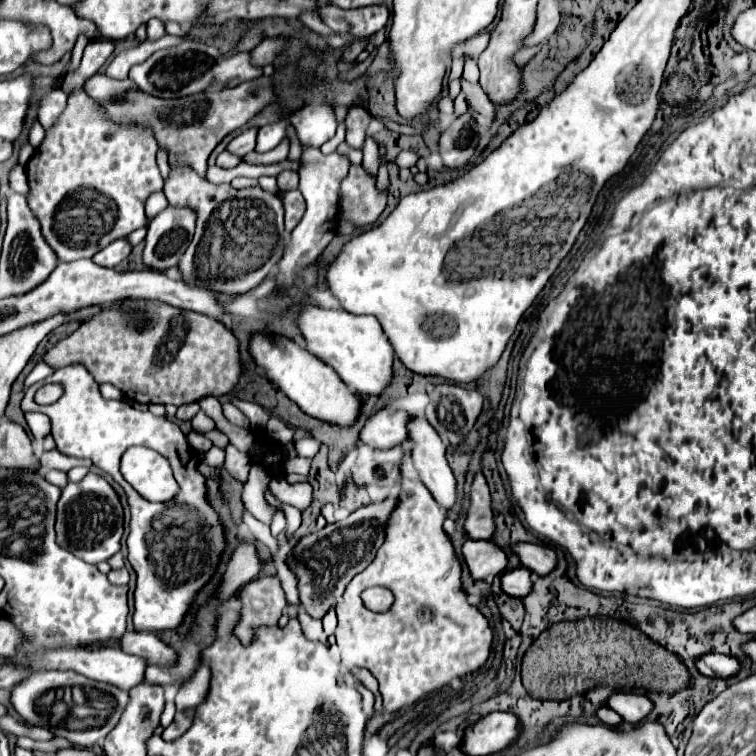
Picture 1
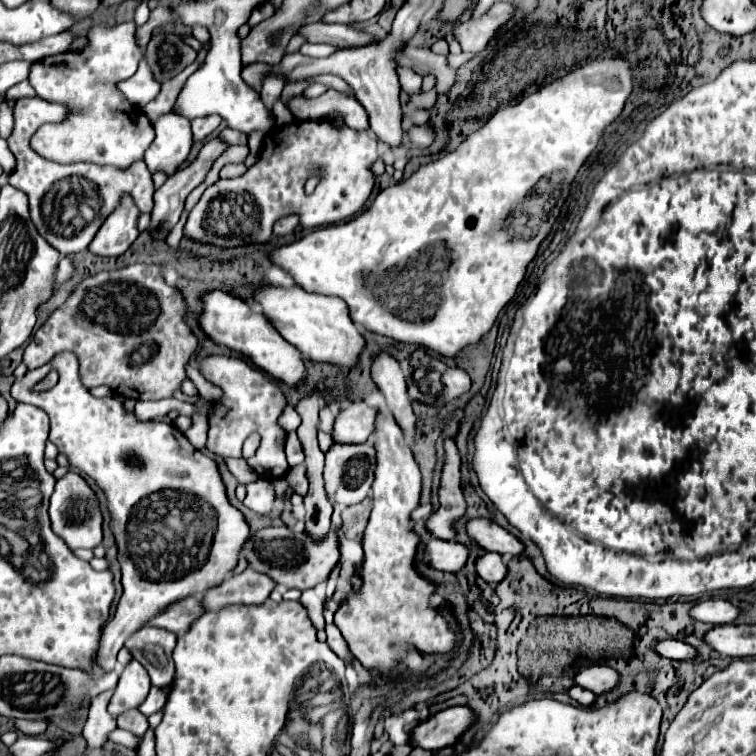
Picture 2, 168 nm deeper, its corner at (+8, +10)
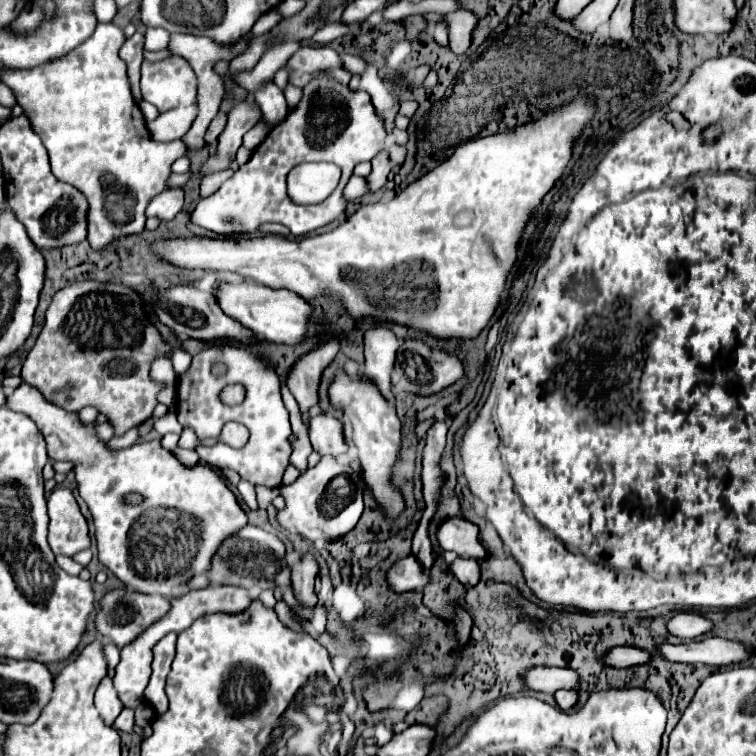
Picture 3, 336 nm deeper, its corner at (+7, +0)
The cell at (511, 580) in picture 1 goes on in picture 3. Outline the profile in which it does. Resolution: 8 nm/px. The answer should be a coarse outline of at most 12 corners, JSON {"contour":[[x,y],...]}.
{"contour":[[454,558],[450,570],[464,586],[480,582],[476,560]]}

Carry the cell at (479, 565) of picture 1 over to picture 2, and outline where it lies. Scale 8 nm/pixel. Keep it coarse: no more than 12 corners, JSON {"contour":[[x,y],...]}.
{"contour":[[429,540],[423,564],[443,572],[465,566],[467,548]]}

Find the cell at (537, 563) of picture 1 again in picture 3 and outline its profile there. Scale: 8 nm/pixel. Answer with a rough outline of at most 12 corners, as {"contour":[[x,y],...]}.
{"contour":[[450,518],[438,528],[442,550],[486,560],[476,524]]}

